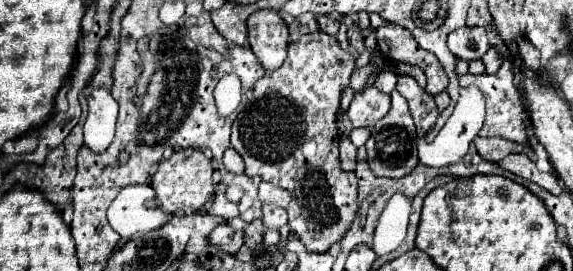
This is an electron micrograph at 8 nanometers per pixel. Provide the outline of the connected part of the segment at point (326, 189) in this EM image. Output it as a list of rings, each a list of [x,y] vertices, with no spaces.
[[[324,32],[306,34],[298,42],[290,42],[288,56],[278,70],[266,72],[256,82],[252,102],[246,104],[246,108],[236,116],[232,124],[232,148],[244,158],[246,174],[260,176],[264,182],[286,188],[292,194],[288,226],[306,246],[306,250],[316,254],[328,252],[336,242],[344,238],[358,210],[358,180],[354,172],[344,172],[340,166],[340,134],[336,128],[340,94],[350,86],[354,64],[356,56],[344,52],[334,36]]]

